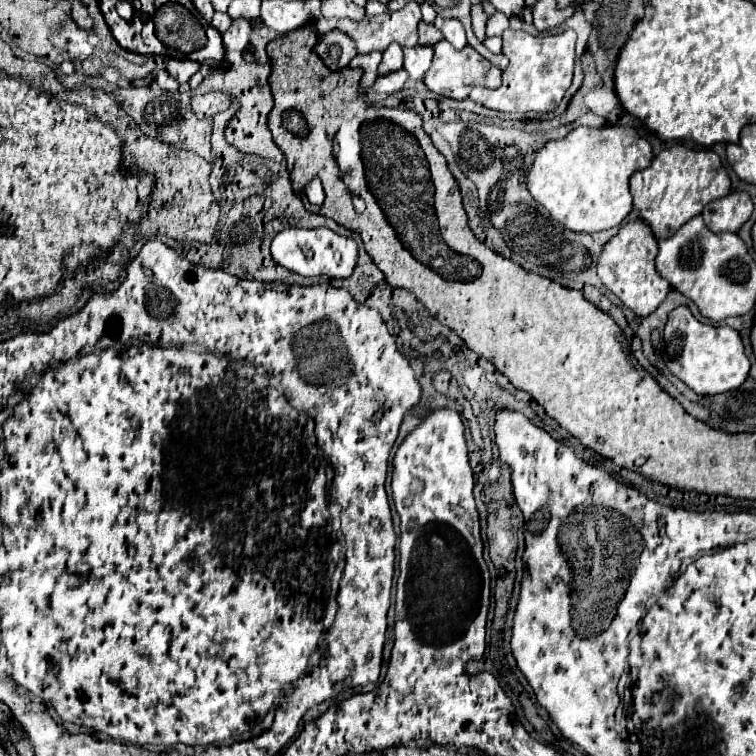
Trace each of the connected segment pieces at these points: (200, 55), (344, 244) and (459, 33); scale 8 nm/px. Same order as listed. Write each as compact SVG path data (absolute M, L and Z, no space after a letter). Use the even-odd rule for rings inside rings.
M205 23L203 25L205 27L205 35L207 35L207 43L205 43L205 47L203 49L199 49L199 51L193 51L189 57L191 59L197 59L199 63L207 63L209 59L215 59L215 61L223 61L224 56L224 45L222 40L222 35L209 25L209 23Z
M289 227L289 229L279 231L273 237L271 255L273 255L275 263L279 263L281 267L291 269L303 277L327 275L327 277L335 277L335 279L345 279L355 269L357 243L351 237L343 237L343 235L339 235L327 227L317 227L317 229Z
M437 15L437 19L435 19L435 27L443 33L443 37L445 37L455 49L463 49L463 47L467 45L465 29L463 29L461 21L457 21L457 19L447 19L447 17Z

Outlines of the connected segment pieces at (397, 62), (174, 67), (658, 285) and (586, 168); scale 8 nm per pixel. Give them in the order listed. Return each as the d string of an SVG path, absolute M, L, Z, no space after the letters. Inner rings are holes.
M391 43L383 51L383 61L379 65L379 75L387 75L399 71L403 67L403 47L399 43Z
M171 59L165 63L165 67L179 83L187 83L201 69L201 65L191 59Z
M635 219L625 223L609 243L605 243L599 259L597 259L597 275L607 289L611 289L625 307L629 307L639 317L651 315L661 301L671 291L667 279L663 279L655 271L655 255L657 255L657 239L643 219Z
M605 125L599 129L577 127L563 139L549 141L535 153L529 169L527 187L531 197L541 203L553 219L579 233L595 233L621 225L631 211L629 177L649 167L653 161L649 141L623 125Z

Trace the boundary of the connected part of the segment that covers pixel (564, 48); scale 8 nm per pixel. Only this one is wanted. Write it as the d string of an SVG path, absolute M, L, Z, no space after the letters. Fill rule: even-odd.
M507 29L503 33L503 53L509 57L509 65L503 71L503 83L499 89L473 89L469 99L503 113L523 115L527 111L547 113L557 109L565 91L573 79L575 61L575 31L561 31L557 35L531 35L527 31Z

